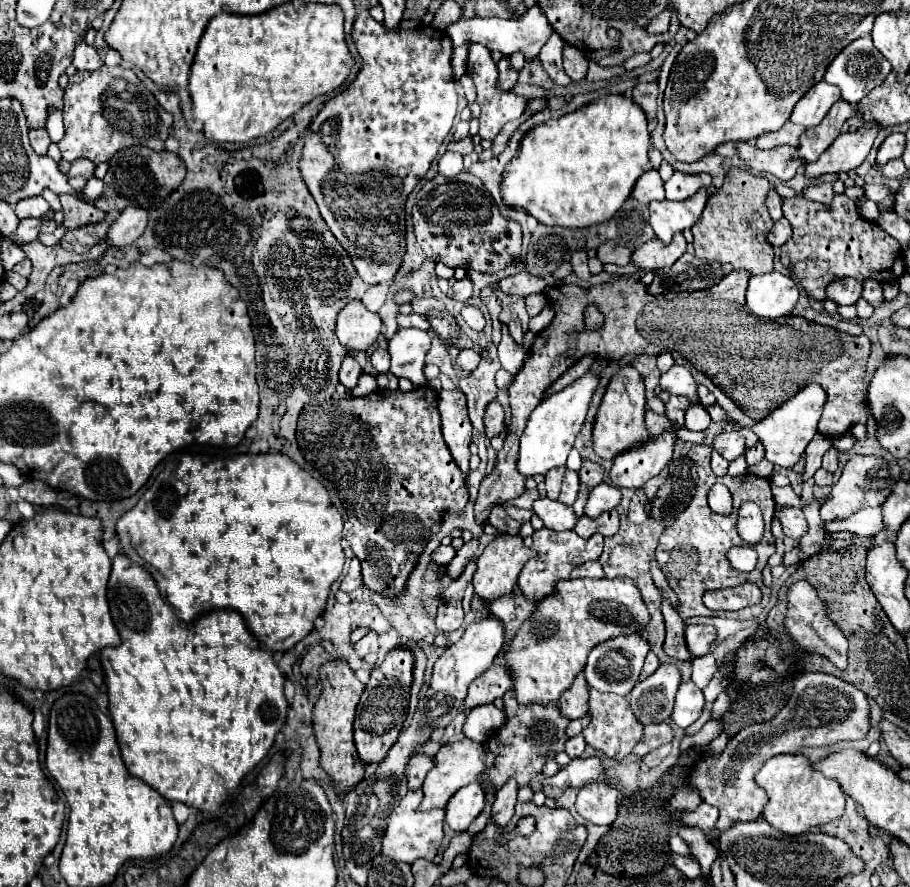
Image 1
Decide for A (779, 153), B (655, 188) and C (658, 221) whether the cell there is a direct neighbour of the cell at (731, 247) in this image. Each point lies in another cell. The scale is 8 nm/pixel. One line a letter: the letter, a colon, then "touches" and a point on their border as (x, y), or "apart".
A: touches (754, 173)
B: apart
C: touches (702, 212)

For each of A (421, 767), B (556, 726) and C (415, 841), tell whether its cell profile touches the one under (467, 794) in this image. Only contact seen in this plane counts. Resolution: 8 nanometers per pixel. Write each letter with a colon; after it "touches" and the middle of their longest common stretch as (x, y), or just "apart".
A: apart
B: touches (480, 787)
C: touches (444, 817)

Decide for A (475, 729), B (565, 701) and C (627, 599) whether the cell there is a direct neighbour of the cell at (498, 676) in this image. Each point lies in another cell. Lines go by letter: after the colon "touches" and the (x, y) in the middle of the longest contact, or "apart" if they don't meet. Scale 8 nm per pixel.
A: touches (479, 706)
B: apart
C: touches (507, 670)

